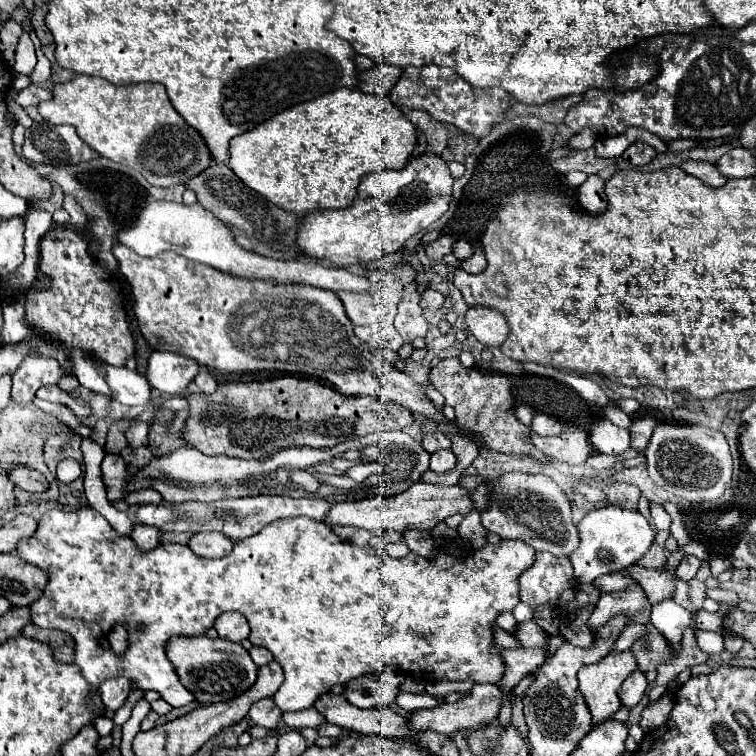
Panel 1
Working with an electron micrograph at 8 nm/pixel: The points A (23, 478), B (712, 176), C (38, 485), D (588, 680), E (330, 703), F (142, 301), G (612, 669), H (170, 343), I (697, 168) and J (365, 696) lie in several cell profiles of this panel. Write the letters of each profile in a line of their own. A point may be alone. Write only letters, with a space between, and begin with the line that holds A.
A C
B I
D G
E
F H
J

